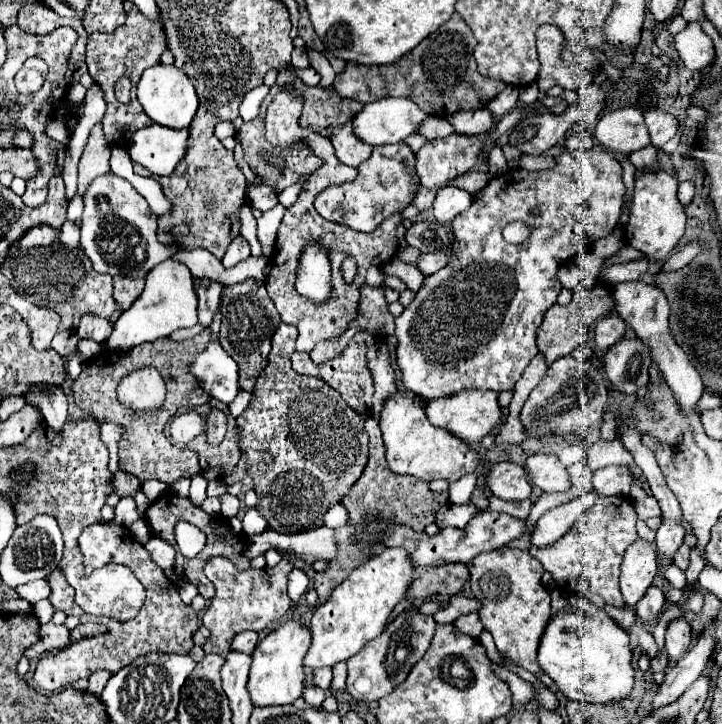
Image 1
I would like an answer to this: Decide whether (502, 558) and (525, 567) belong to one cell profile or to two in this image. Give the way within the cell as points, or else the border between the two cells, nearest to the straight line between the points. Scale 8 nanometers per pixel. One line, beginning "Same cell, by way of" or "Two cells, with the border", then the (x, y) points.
Same cell, by way of (511, 568)

